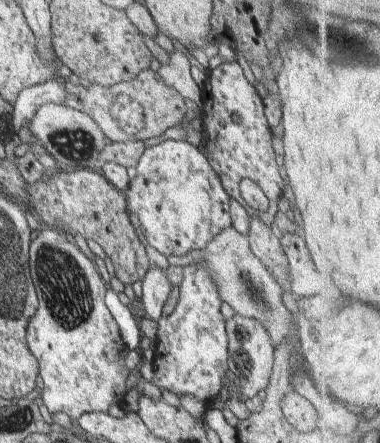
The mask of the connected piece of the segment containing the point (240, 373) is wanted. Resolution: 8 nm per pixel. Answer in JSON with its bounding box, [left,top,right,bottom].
[226,314,275,397]

